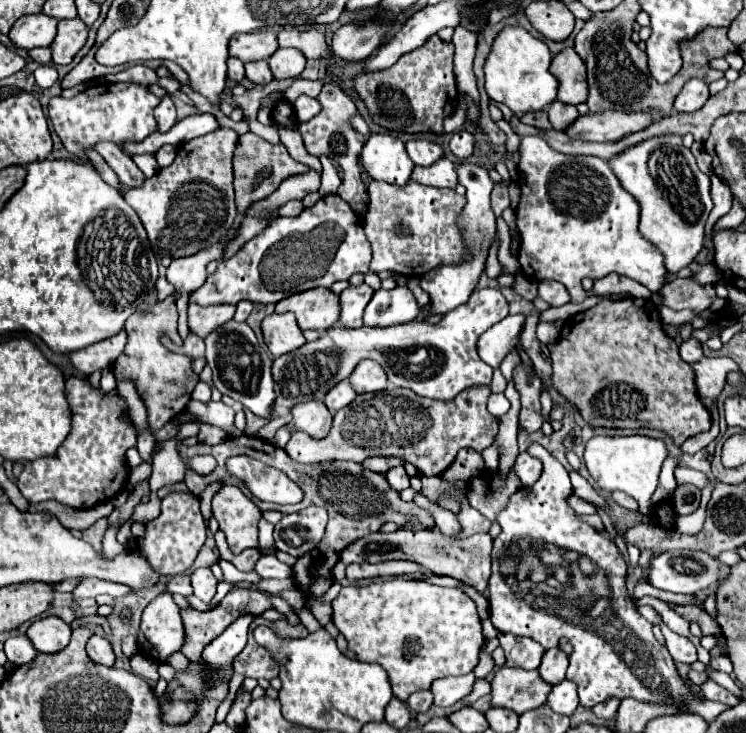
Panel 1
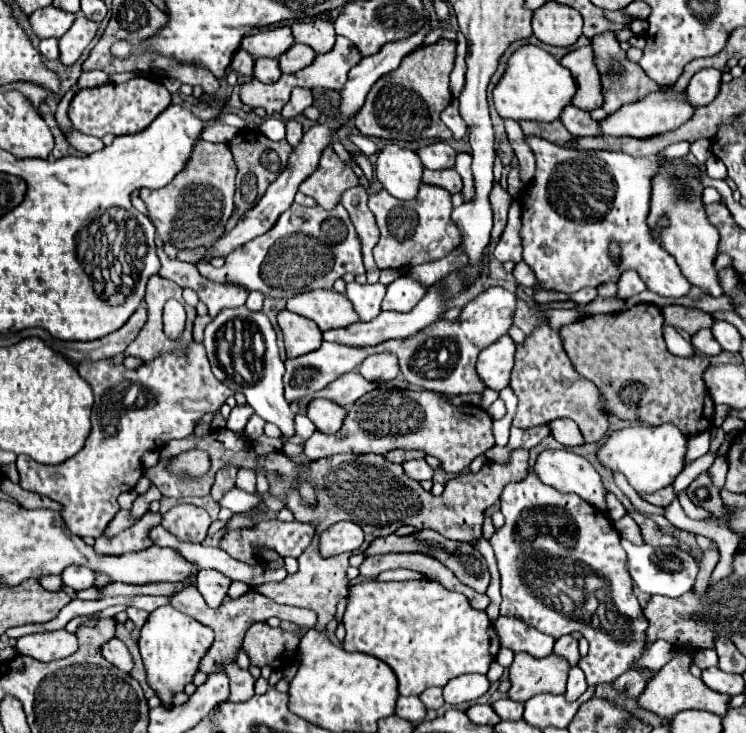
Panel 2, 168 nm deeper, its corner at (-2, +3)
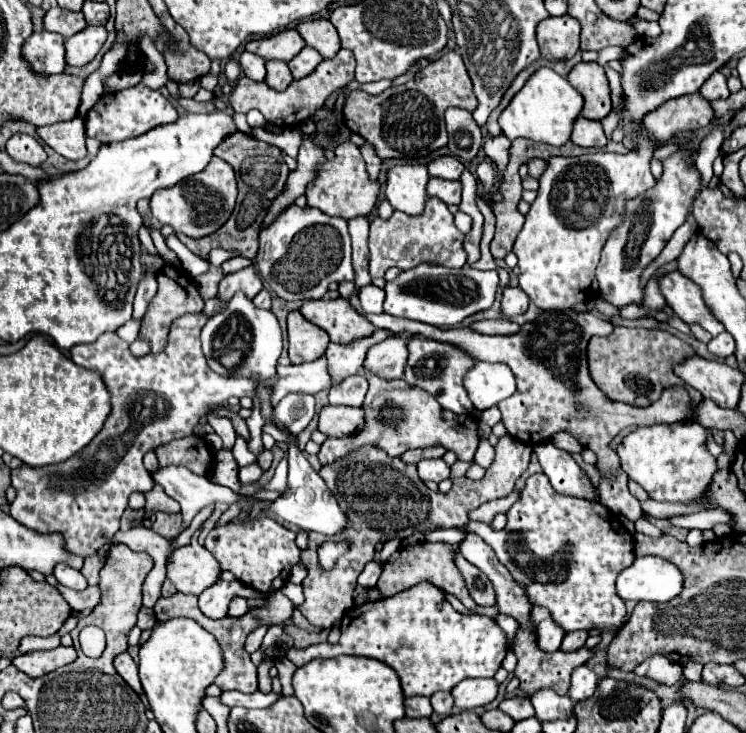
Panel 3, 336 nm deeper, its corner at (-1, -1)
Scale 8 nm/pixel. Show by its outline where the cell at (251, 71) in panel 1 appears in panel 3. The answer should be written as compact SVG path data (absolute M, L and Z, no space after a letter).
M267 61L265 67L267 67L265 83L269 83L269 87L273 87L277 91L283 91L293 81L293 75L291 75L291 71L289 71L285 61Z

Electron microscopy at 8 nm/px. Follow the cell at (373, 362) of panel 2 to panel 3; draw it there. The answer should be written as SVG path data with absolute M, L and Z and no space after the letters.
M401 337L385 339L373 345L365 359L365 369L381 379L401 379L407 363L407 341Z

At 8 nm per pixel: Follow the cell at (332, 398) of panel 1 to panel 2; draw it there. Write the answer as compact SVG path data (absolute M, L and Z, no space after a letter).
M350 371L342 377L338 377L336 381L332 381L322 391L318 391L316 397L324 397L324 399L330 399L330 401L342 405L342 407L350 407L362 395L378 389L380 385L382 383L372 383L368 379L362 379L362 375L358 371Z

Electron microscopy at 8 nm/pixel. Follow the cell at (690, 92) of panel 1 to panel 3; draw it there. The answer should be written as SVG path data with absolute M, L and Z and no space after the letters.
M715 71L699 89L699 95L707 101L713 99L727 99L729 97L729 89L727 89L727 79L721 71Z

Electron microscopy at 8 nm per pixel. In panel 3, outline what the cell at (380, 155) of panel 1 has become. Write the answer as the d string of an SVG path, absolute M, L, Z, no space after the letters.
M393 165L387 171L385 197L393 209L409 215L419 215L427 199L427 181L429 173L425 165Z

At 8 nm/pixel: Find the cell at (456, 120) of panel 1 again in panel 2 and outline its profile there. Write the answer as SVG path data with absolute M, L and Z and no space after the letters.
M452 99L452 103L442 111L442 121L446 123L446 127L454 133L454 139L460 141L466 137L468 133L468 125L464 123L464 119L458 113L458 101Z

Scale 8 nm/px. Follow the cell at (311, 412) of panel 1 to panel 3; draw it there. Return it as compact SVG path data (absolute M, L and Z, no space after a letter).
M325 405L319 411L319 431L327 437L345 437L363 427L361 407L337 407Z

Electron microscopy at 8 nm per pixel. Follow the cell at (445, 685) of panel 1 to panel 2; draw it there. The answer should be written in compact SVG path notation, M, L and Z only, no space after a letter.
M462 675L462 677L454 677L444 687L444 699L450 705L458 705L482 697L488 689L490 689L490 681L486 675Z

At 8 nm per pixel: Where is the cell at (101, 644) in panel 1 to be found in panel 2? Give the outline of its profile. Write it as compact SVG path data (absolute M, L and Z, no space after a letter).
M110 639L110 643L106 643L102 647L102 655L112 663L116 665L120 671L124 673L130 673L132 667L134 667L134 661L132 661L132 655L128 651L128 647L120 641L120 639Z

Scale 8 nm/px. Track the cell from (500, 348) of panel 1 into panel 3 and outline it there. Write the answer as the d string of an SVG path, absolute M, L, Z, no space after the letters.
M479 361L473 369L467 371L465 389L475 407L473 415L481 417L481 411L497 405L499 401L515 393L515 379L509 367L505 367L505 363L501 365Z

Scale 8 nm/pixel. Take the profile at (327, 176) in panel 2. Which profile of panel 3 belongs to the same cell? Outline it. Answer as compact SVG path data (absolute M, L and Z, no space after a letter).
M345 141L345 143L337 145L335 159L325 161L317 179L313 183L309 183L305 197L307 197L309 207L321 209L323 213L327 213L331 217L351 219L357 215L369 215L377 203L377 193L379 193L379 183L369 181L367 171L365 171L365 161L361 157L359 147L353 145L351 141Z

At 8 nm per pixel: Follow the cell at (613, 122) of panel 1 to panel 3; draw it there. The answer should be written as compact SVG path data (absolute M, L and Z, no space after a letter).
M693 93L669 99L669 103L661 103L661 107L641 119L641 127L645 127L645 131L649 131L659 143L667 143L679 131L695 131L707 127L711 119L713 109L709 101Z

